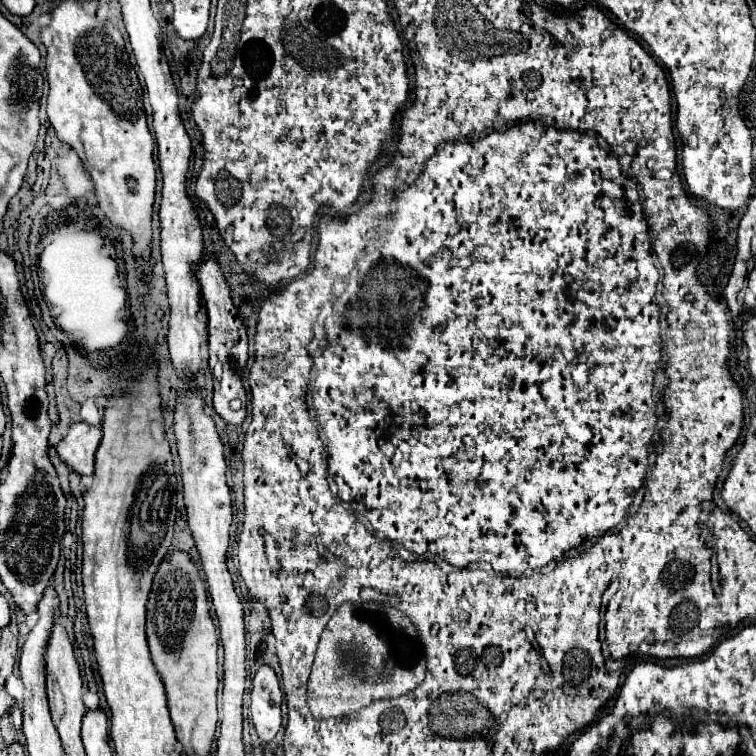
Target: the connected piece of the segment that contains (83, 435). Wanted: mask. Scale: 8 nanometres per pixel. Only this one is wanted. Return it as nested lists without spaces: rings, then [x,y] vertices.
[[[76,422],[70,426],[68,434],[56,446],[58,456],[66,466],[70,466],[80,476],[92,476],[94,456],[100,444],[100,426],[88,426],[86,422]]]

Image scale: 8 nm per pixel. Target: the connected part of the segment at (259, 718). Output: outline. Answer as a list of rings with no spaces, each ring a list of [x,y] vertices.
[[[260,666],[252,680],[252,692],[250,692],[250,714],[254,728],[260,736],[260,740],[270,742],[278,730],[280,730],[280,704],[282,704],[282,692],[276,672],[270,666]]]

